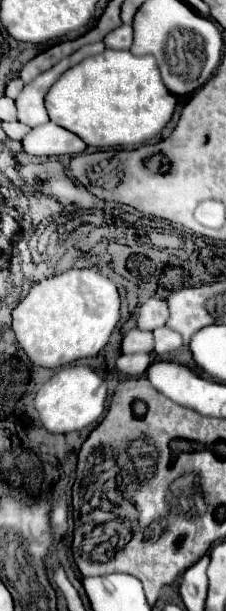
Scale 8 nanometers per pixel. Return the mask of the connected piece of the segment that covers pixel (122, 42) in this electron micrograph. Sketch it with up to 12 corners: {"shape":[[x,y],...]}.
{"shape":[[121,25],[105,35],[107,49],[129,49],[131,25]]}

